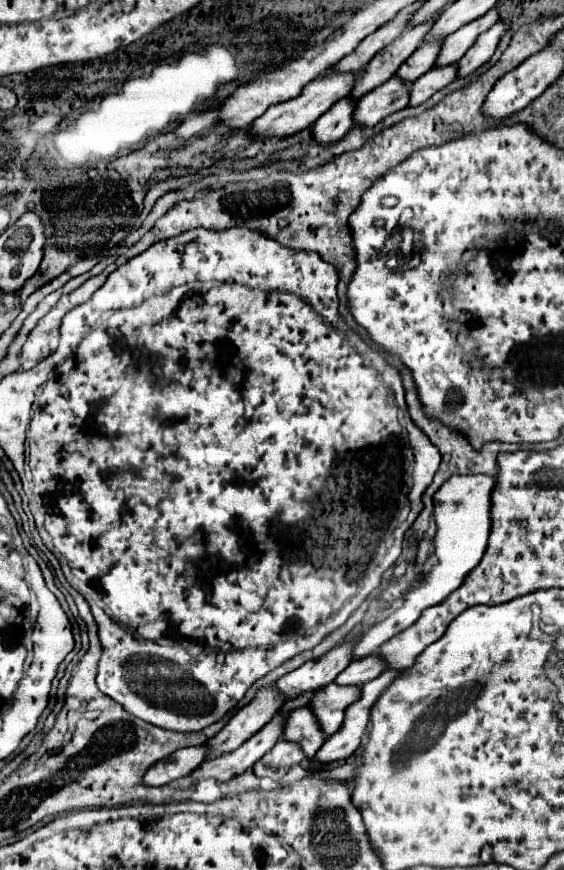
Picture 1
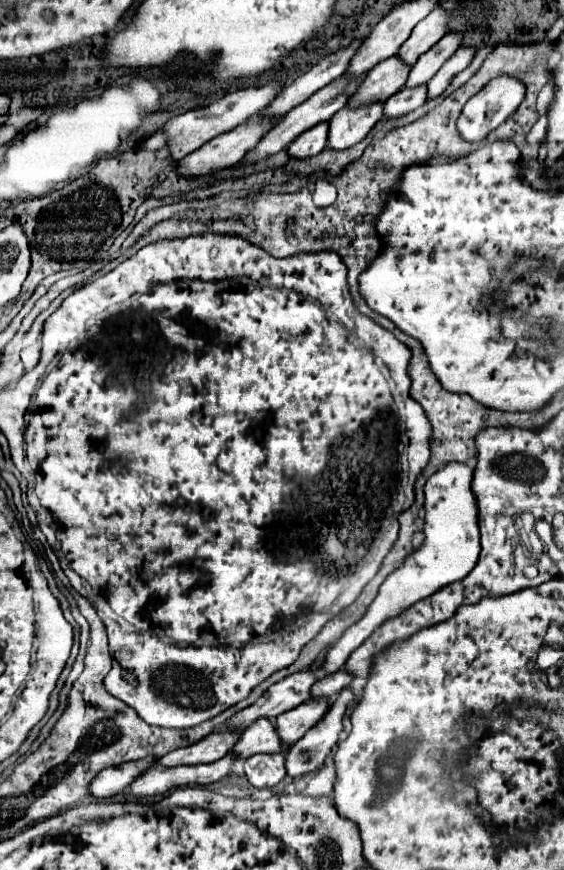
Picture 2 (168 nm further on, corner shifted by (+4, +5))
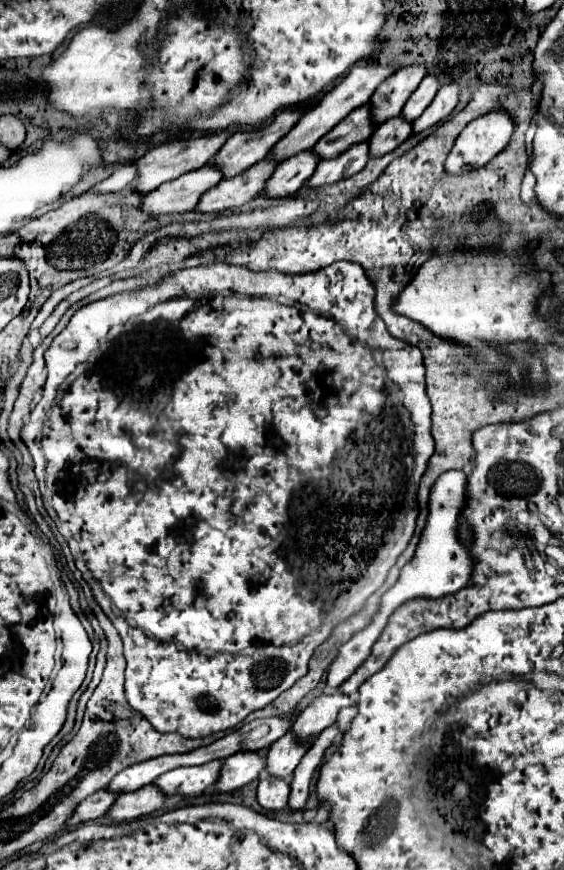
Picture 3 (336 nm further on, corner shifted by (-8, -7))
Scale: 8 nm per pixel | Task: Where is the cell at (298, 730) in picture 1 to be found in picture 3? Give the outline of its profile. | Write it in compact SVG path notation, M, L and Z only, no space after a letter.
M242 752L234 754L224 760L220 780L216 782L218 792L234 792L246 786L248 782L256 780L266 770L266 758L256 752Z

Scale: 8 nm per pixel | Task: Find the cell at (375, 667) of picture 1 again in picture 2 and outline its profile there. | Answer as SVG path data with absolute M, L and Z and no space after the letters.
M338 670L314 682L310 688L310 698L332 698L352 682L352 676L346 670Z

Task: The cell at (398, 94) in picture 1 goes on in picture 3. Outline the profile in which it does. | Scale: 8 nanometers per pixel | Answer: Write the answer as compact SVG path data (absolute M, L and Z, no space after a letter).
M368 140L358 142L350 146L346 152L332 160L322 160L314 172L314 176L308 180L308 186L324 186L324 184L334 184L342 178L348 178L350 174L360 172L370 158L370 148Z

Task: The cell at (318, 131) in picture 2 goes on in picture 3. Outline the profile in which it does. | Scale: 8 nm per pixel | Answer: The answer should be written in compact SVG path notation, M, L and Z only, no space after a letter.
M314 150L298 152L286 162L280 162L278 170L274 172L274 178L266 182L264 194L268 198L282 198L282 196L296 194L296 190L316 172L318 162L320 156Z

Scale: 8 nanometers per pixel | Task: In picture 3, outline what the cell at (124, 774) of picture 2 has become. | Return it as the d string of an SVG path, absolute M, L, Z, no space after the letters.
M106 788L90 794L86 800L82 800L78 804L78 808L74 810L74 814L72 814L72 818L68 820L66 826L84 824L88 820L96 820L96 818L104 816L110 810L110 806L116 802L116 798L118 798L118 794L116 792L110 792Z

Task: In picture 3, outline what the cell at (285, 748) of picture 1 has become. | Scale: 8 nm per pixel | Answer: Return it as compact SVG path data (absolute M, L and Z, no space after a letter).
M262 774L258 782L258 802L266 810L282 810L288 806L290 796L290 784L282 778Z

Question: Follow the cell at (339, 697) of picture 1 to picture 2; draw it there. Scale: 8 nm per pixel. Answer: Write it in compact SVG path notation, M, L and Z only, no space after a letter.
M316 698L304 702L302 706L296 706L286 714L280 714L276 718L276 734L282 746L292 746L298 738L302 738L326 714L328 706L328 698Z

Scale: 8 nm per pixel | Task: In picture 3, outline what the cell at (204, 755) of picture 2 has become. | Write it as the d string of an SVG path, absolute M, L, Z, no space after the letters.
M212 760L202 766L188 766L188 768L174 768L162 774L154 784L166 794L184 794L184 796L198 796L208 786L216 784L220 778L222 760Z

